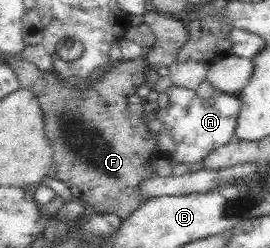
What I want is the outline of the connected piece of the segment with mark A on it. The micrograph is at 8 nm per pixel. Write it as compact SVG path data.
M171 85L162 94L162 97L162 108L155 116L163 125L162 131L170 135L176 145L174 151L162 154L166 155L171 167L174 167L175 164L184 164L184 166L196 164L213 149L228 143L235 137L241 109L241 102L236 95L216 92L210 99L203 100L196 96L195 91Z

